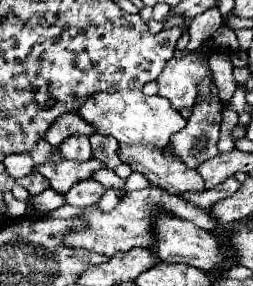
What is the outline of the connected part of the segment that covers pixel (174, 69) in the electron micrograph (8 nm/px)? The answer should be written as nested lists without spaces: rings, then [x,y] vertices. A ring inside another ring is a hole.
[[[198,51],[182,57],[170,59],[162,73],[158,75],[158,95],[168,99],[170,105],[180,111],[182,107],[192,107],[198,95],[198,81],[210,75],[208,57],[200,57]]]

